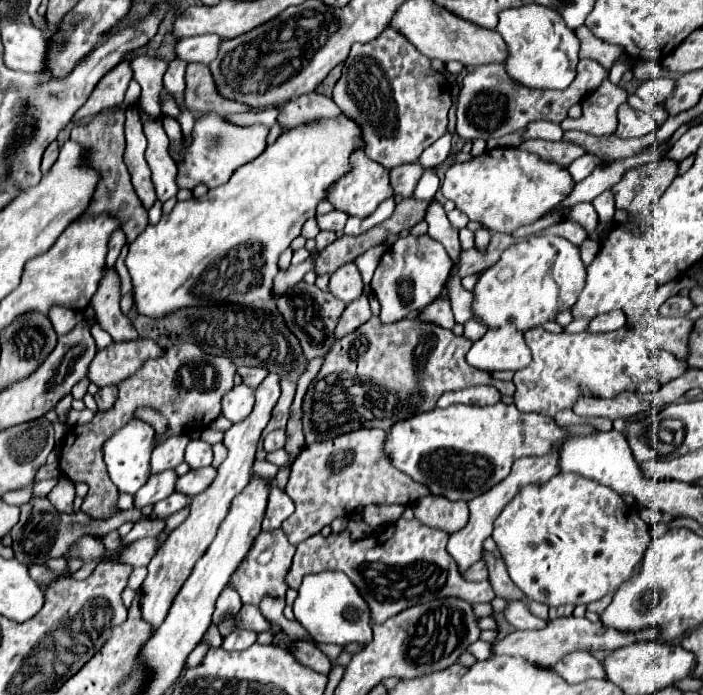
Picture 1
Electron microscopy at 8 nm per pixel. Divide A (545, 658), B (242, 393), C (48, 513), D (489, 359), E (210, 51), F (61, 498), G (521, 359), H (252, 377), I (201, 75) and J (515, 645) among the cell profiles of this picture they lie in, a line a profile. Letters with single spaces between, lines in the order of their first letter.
A J
B
C
D G
E
F
H
I

